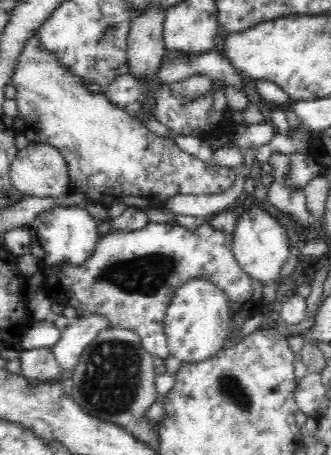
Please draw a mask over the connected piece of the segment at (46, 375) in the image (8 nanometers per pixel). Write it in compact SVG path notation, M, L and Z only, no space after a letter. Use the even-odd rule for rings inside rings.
M33 348L24 350L20 356L21 372L28 380L36 382L50 382L64 372L57 364L51 349Z

